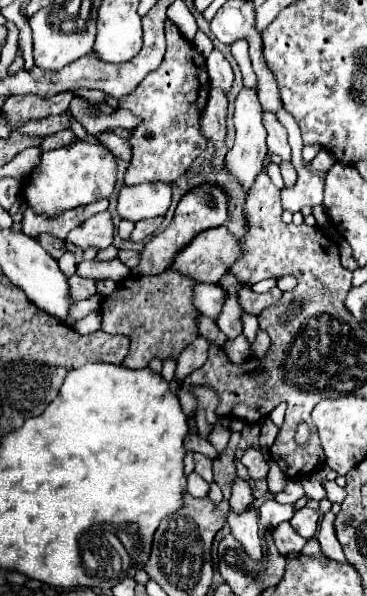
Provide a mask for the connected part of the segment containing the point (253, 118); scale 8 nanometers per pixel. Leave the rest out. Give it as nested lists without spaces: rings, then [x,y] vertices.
[[[242,90],[234,104],[234,126],[236,126],[236,140],[234,146],[226,154],[226,170],[238,180],[242,190],[248,194],[254,186],[256,176],[262,170],[262,162],[266,156],[266,130],[262,124],[262,106],[258,100],[256,90]]]

